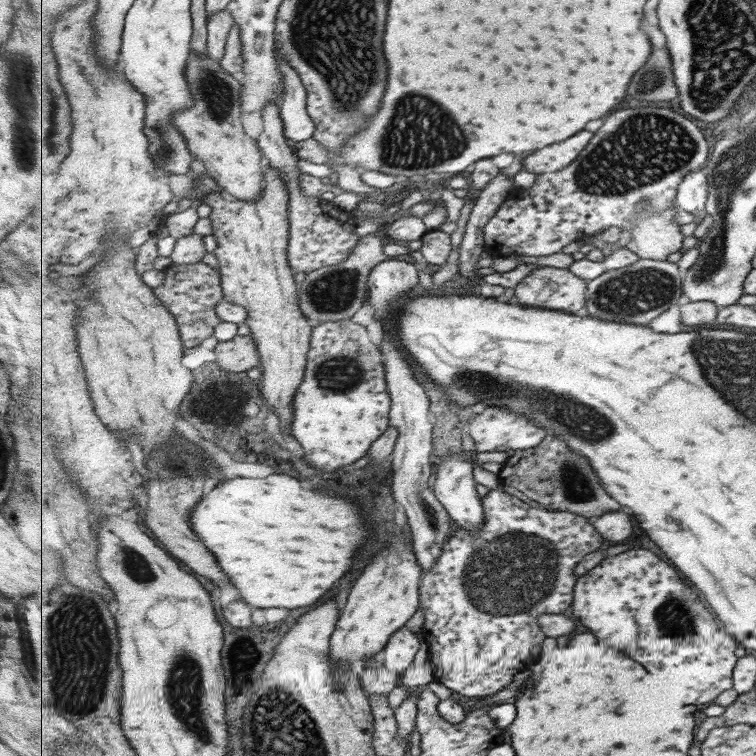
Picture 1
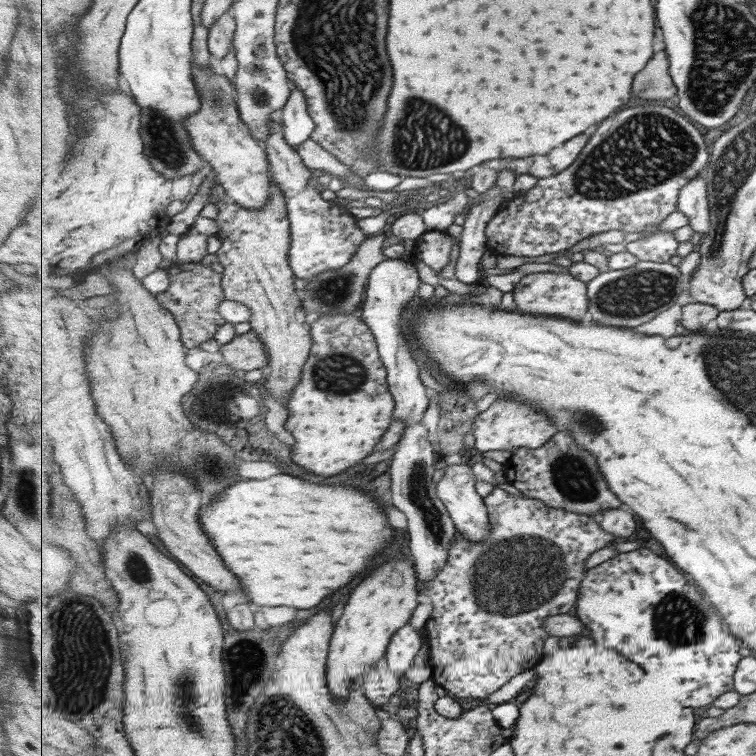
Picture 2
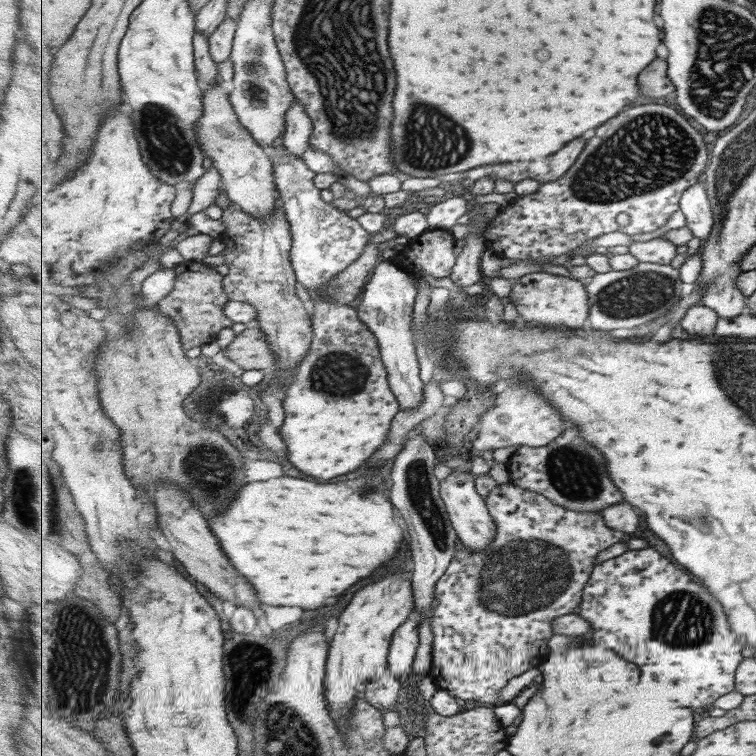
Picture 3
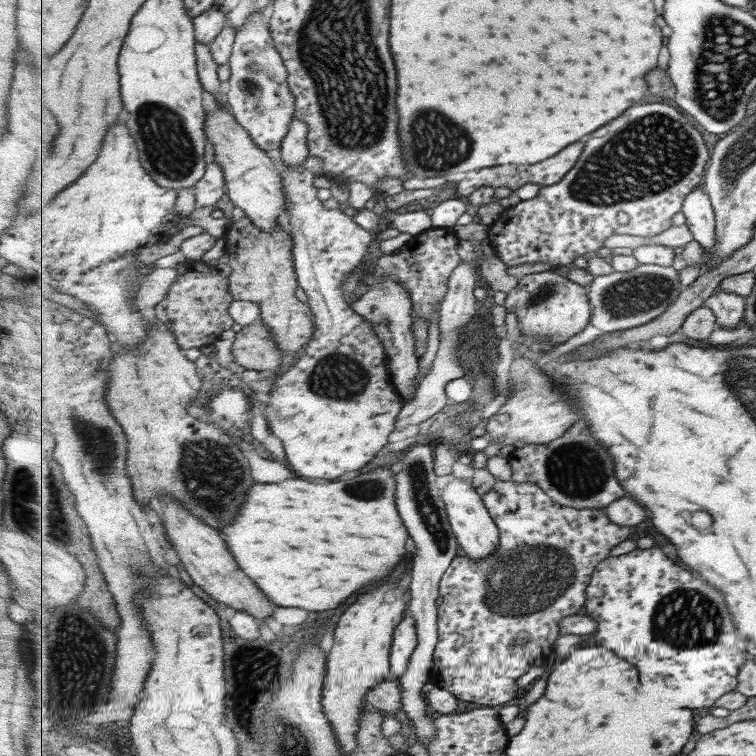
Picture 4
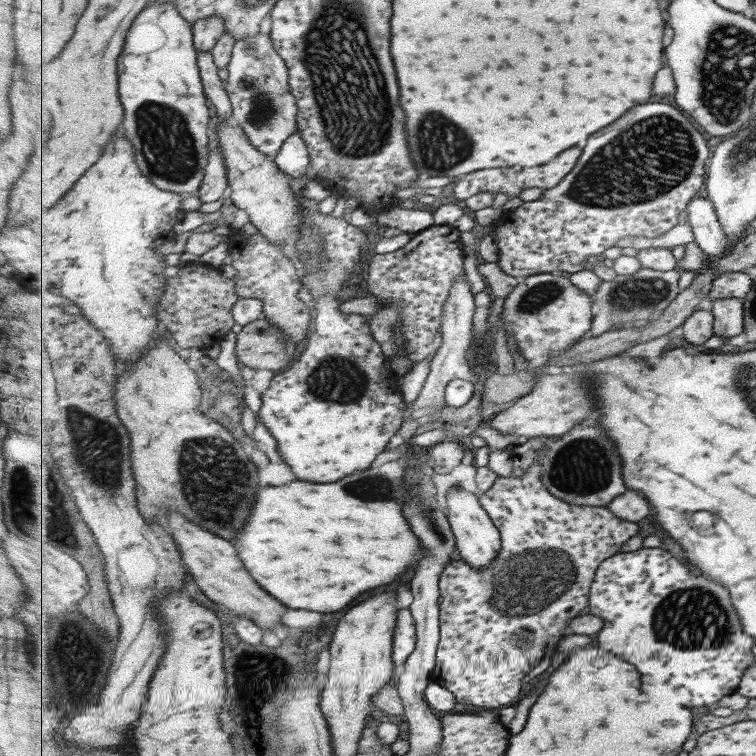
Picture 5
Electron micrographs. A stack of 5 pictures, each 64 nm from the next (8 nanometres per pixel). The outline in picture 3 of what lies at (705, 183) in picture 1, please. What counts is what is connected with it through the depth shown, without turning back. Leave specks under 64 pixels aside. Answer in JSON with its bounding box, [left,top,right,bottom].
[680,182,715,243]

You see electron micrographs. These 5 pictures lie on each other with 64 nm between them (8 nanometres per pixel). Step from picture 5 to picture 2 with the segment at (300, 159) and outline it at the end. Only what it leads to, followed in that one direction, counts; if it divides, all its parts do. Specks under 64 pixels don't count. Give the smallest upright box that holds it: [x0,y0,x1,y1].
[280,82,316,147]

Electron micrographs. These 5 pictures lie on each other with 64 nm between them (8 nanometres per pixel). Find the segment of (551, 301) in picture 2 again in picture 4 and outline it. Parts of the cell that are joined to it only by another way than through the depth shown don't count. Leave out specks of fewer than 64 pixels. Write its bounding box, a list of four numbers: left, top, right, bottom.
[506,271,593,348]

